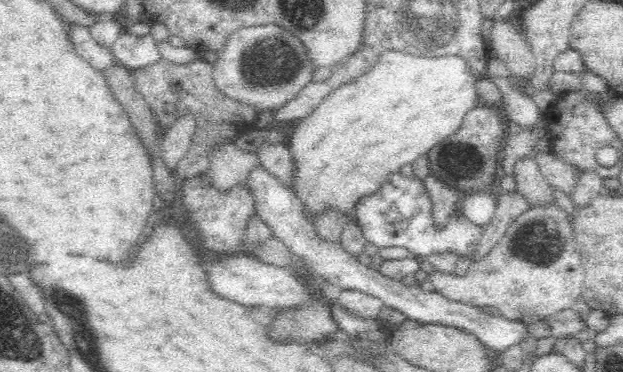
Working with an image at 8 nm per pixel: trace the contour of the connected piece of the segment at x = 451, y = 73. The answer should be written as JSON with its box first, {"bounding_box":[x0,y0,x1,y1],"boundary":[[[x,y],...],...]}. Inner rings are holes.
{"bounding_box":[286,50,476,230],"boundary":[[[384,50],[372,70],[327,94],[307,117],[296,123],[286,145],[292,163],[286,184],[300,202],[306,224],[316,230],[316,224],[332,212],[351,217],[358,204],[376,196],[389,175],[398,173],[405,164],[414,164],[419,156],[456,132],[466,112],[475,107],[476,95],[470,80],[472,77],[458,58],[424,60]]]}

